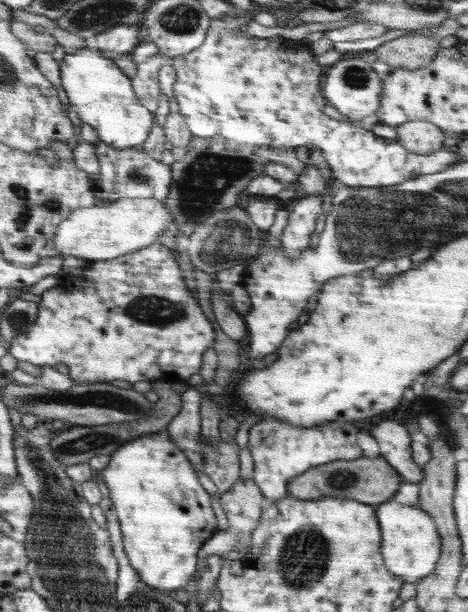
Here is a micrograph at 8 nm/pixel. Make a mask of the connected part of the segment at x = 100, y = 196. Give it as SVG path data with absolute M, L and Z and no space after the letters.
M103 142L93 145L99 159L99 174L90 176L97 203L111 203L120 198L155 198L164 201L172 183L171 166L152 158L141 148L116 149Z

